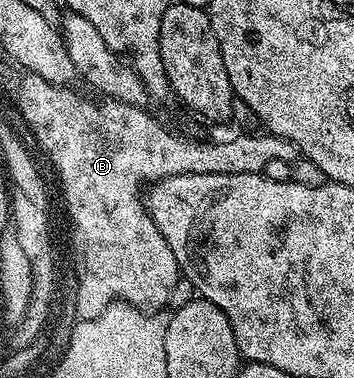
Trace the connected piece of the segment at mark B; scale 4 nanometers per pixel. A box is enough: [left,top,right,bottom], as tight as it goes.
[17,74,298,320]

